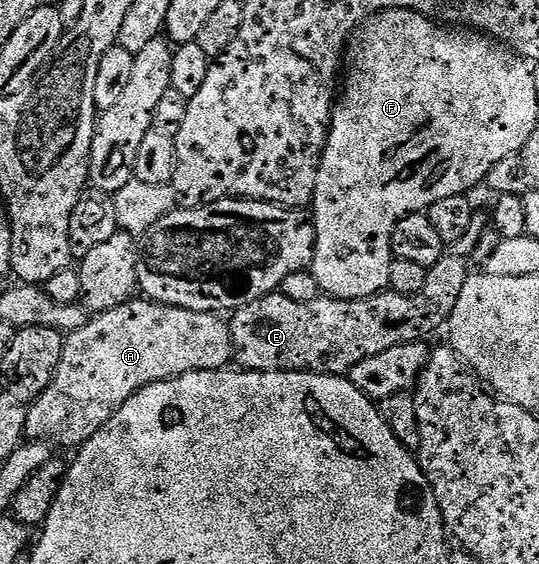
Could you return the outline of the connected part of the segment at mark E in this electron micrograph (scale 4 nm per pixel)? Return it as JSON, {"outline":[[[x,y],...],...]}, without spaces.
{"outline":[[[480,213],[473,214],[470,229],[466,229],[466,233],[458,237],[458,241],[447,244],[447,253],[432,267],[427,268],[425,287],[416,295],[403,295],[389,289],[365,299],[319,297],[309,303],[299,303],[281,293],[273,293],[250,305],[239,307],[231,312],[228,323],[235,366],[246,371],[312,371],[315,375],[347,376],[354,369],[354,365],[358,365],[358,361],[366,361],[366,357],[386,353],[386,349],[394,349],[403,343],[427,340],[427,335],[434,334],[439,327],[441,330],[447,324],[454,305],[458,305],[458,293],[462,293],[462,285],[466,285],[470,274],[470,263],[468,259],[464,260],[464,255],[474,255],[485,228],[485,216],[483,219]]]}

